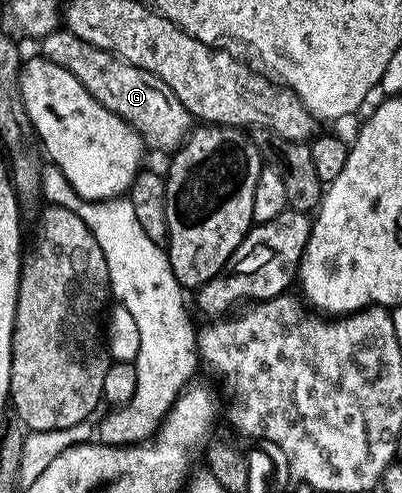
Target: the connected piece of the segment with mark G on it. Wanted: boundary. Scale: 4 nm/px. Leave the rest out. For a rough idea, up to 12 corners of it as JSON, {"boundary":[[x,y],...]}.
{"boundary":[[66,28],[42,57],[73,72],[148,147],[174,152],[193,129],[157,76]]}

